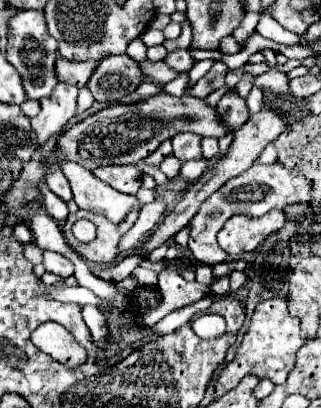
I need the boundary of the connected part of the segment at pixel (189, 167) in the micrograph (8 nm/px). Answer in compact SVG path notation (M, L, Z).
M201 158L201 160L193 160L193 162L183 162L179 174L187 180L197 180L207 168L209 168L209 162Z

